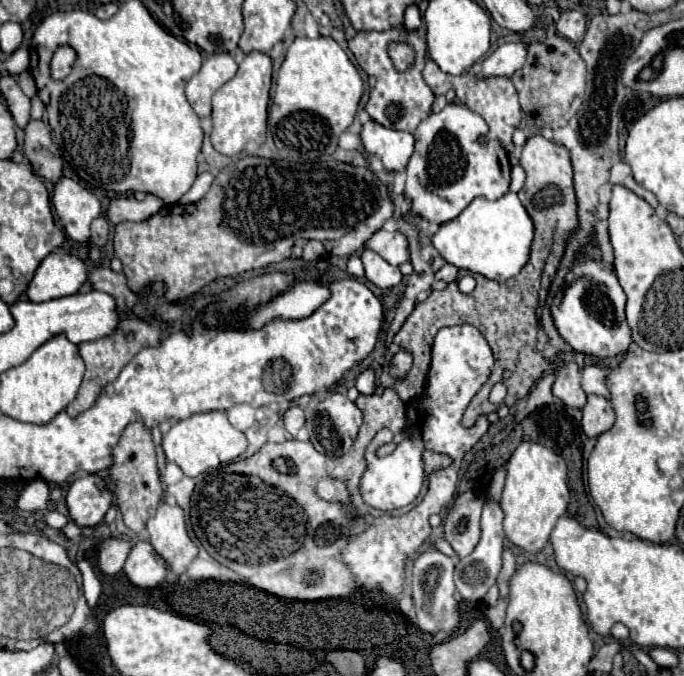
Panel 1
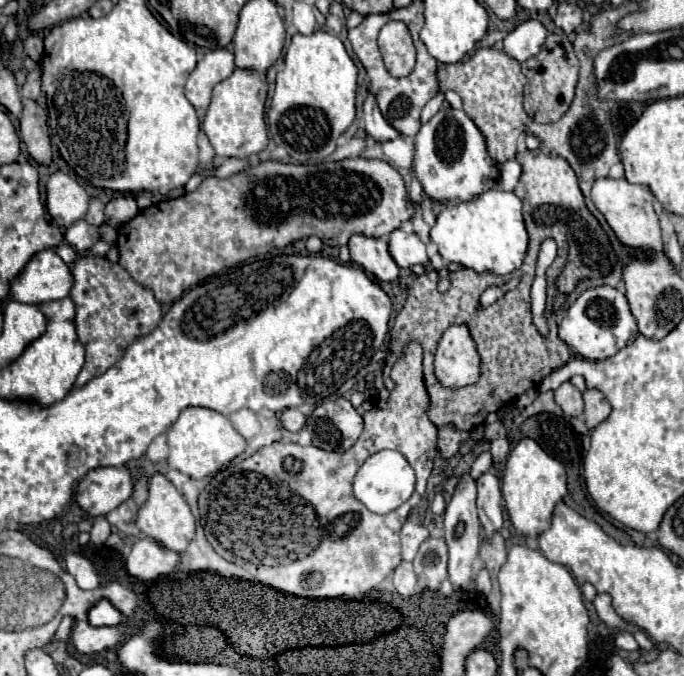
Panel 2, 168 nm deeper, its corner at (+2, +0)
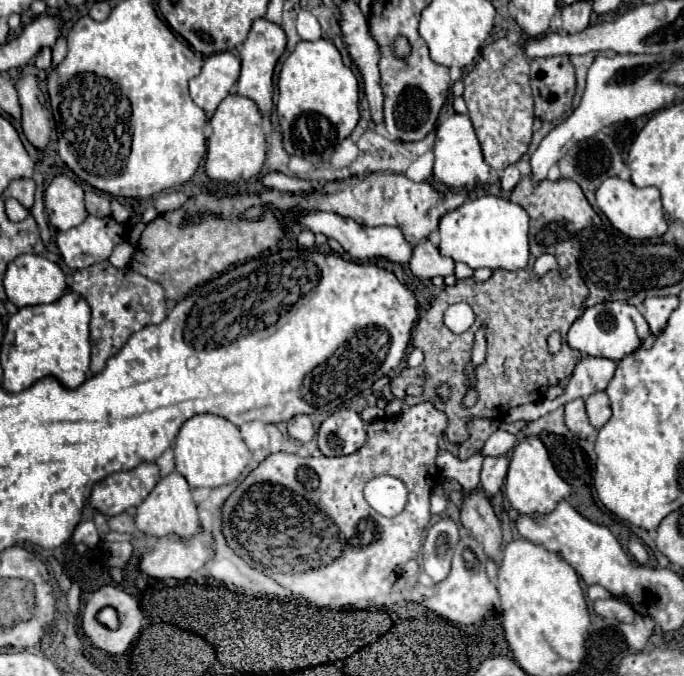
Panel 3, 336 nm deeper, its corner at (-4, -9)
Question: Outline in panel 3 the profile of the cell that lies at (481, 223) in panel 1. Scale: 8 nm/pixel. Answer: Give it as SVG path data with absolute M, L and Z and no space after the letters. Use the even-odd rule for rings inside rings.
M484 195L466 201L440 219L440 253L470 269L488 267L492 271L520 271L528 265L528 213L502 197Z

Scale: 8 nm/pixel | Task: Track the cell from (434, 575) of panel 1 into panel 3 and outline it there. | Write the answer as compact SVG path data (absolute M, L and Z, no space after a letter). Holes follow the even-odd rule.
M440 519L426 533L422 545L422 567L434 583L440 583L450 573L452 551L458 543L458 527L450 519Z

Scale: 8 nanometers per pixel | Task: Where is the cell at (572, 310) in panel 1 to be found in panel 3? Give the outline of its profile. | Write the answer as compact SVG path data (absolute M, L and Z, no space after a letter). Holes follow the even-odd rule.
M606 301L584 309L584 313L572 323L568 331L568 345L588 357L604 357L612 361L620 361L622 357L634 353L642 345L640 331L648 331L646 323L642 321L640 311L634 305L624 301Z

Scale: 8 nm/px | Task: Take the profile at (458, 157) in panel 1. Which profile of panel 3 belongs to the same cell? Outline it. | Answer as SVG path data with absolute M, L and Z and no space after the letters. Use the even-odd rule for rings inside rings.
M454 113L452 117L446 119L444 125L436 129L436 143L434 143L434 181L446 187L454 189L464 189L464 191L476 191L484 189L488 185L498 183L498 173L484 161L478 137L472 129L470 117L468 115L458 115Z

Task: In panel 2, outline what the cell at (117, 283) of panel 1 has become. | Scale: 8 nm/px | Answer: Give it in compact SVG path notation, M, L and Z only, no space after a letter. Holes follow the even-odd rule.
M80 256L72 268L72 278L70 298L76 304L78 338L86 348L86 364L76 380L76 388L80 388L116 364L138 336L150 334L160 324L162 310L150 288L138 286L120 264L112 264L108 258Z

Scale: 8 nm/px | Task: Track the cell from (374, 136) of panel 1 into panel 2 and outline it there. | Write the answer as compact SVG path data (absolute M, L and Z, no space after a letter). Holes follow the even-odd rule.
M368 92L368 98L364 102L364 128L366 128L366 134L370 134L374 140L378 142L384 142L384 140L390 140L390 138L396 138L400 132L394 130L380 114L378 110L378 104L376 104L376 98L374 94Z

